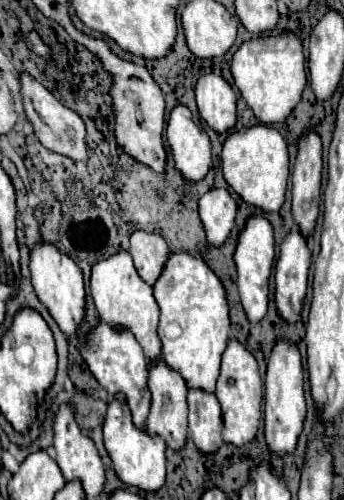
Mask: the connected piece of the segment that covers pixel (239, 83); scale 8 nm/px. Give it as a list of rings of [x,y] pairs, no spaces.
[[[282,33],[278,37],[258,37],[240,45],[232,59],[234,83],[254,111],[254,117],[262,125],[282,123],[298,105],[306,87],[306,67],[302,55],[302,43],[294,33]]]

